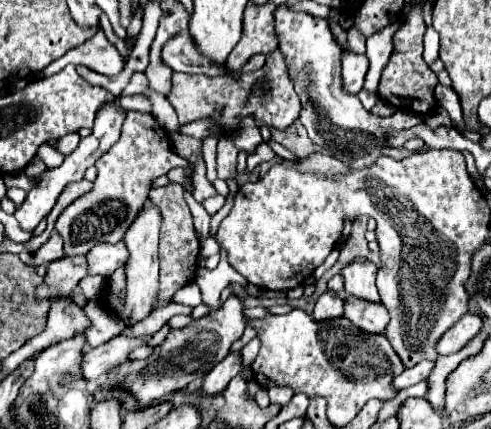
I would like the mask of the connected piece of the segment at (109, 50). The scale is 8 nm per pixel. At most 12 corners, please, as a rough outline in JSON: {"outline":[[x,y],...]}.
{"outline":[[97,31],[83,45],[35,74],[55,75],[69,63],[111,77],[121,73],[125,57]]}

